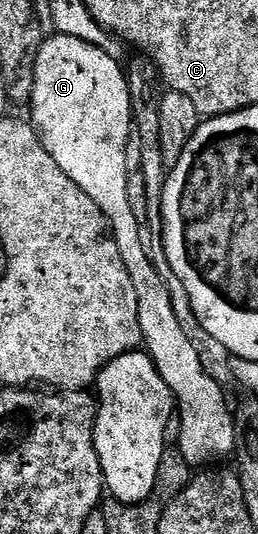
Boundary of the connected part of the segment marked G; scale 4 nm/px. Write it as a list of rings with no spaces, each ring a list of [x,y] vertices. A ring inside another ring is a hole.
[[[54,34],[49,38],[43,39],[42,48],[38,51],[36,66],[34,67],[34,89],[32,90],[32,98],[28,105],[28,111],[31,112],[29,115],[32,117],[34,127],[38,129],[39,140],[42,141],[42,145],[48,150],[48,154],[52,154],[52,158],[56,158],[56,166],[60,166],[60,170],[64,170],[64,174],[68,174],[68,178],[72,178],[72,182],[76,182],[76,186],[80,186],[80,190],[84,190],[84,194],[88,194],[88,198],[92,198],[92,202],[96,202],[96,206],[100,206],[100,210],[104,214],[104,218],[113,235],[116,246],[120,250],[120,258],[124,258],[124,266],[128,270],[128,278],[132,278],[132,290],[136,290],[136,314],[140,318],[140,330],[142,331],[144,351],[147,356],[152,358],[152,362],[156,366],[160,378],[164,378],[164,382],[170,387],[170,395],[173,403],[176,405],[176,417],[179,420],[179,440],[176,445],[177,448],[182,451],[184,458],[191,466],[217,465],[214,464],[217,460],[222,460],[225,456],[227,459],[234,451],[234,427],[232,426],[232,418],[230,417],[230,405],[228,403],[227,393],[212,379],[208,374],[208,370],[204,370],[204,365],[200,363],[200,358],[196,355],[196,350],[192,346],[192,342],[188,342],[188,338],[184,335],[184,330],[176,318],[176,310],[172,310],[172,296],[168,294],[168,286],[164,282],[164,278],[160,278],[160,274],[156,274],[156,266],[152,266],[152,261],[150,261],[148,254],[144,251],[144,246],[142,245],[144,225],[136,221],[134,211],[131,211],[131,205],[128,203],[127,195],[125,194],[128,173],[126,163],[124,162],[124,150],[126,149],[126,143],[130,140],[132,135],[132,117],[130,115],[130,99],[128,98],[128,82],[126,81],[126,73],[123,65],[117,60],[108,58],[108,54],[104,54],[104,50],[96,50],[96,46],[92,46],[88,42],[80,42],[80,38],[68,38],[67,36]]]

